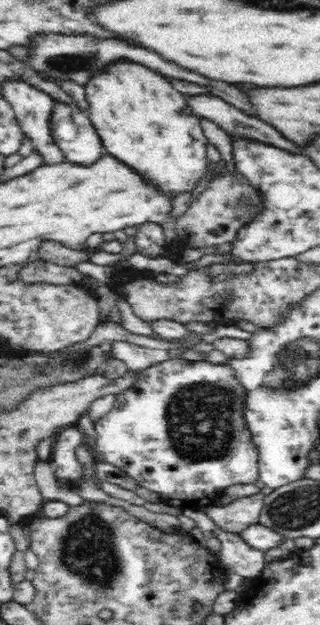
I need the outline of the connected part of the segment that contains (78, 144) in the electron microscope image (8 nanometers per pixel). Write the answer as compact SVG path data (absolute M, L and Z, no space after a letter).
M55 101L49 127L54 144L68 161L93 163L104 154L102 139L88 113L78 106Z

